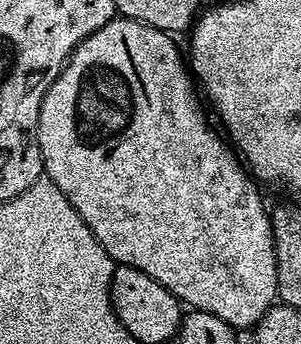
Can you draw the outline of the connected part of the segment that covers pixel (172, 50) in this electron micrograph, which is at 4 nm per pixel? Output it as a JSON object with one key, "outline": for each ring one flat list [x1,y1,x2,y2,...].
{"outline":[[114,16,110,22,103,24,103,28,91,32,91,36,84,38,73,49,73,54,61,69,60,76,53,81,51,88,47,88,47,96,43,96,43,104,39,108,37,139,43,174,52,180,59,192,63,192,63,196,67,196,67,200,71,200,71,208,79,212,87,228,91,228,95,240,103,244,105,251,113,257,114,263,139,268,139,272,163,284,163,288,167,288,167,292,175,295,178,302,189,310,211,312,211,316,219,316,219,320,234,328,253,328,278,301,277,257,273,247,271,214,267,206,265,210,265,202,257,191,258,183,243,165,234,147,220,133,217,135,209,127,209,122,201,111,202,99,187,69,182,47,180,50,169,38,172,37,164,30,156,30,130,18]]}

